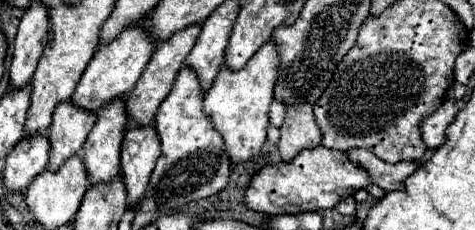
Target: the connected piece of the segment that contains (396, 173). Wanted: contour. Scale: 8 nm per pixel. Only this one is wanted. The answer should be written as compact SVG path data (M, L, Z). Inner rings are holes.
M351 150L349 158L353 162L359 162L361 166L365 166L371 174L373 184L381 186L385 192L395 192L395 190L403 190L403 182L407 176L411 176L421 164L419 162L395 162L395 164L387 164L381 158L375 158L375 154L371 154L369 150Z

